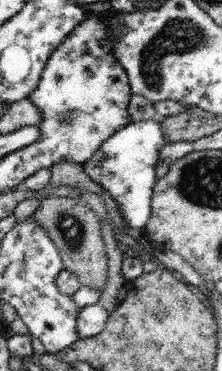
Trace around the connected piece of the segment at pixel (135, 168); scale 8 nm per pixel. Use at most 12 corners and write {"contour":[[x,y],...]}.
{"contour":[[159,121],[120,128],[83,170],[142,229],[151,216]]}

